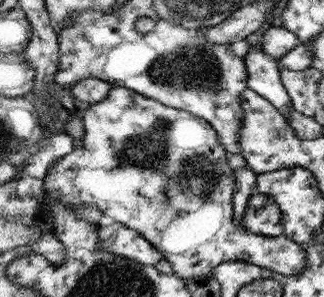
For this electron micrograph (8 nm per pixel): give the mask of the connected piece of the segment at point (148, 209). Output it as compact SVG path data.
M114 87L110 91L107 100L92 105L86 112L85 125L87 134L84 138L82 148L72 154L64 157L57 166L54 166L47 176L46 198L52 197L56 202L64 202L72 210L85 204L86 206L98 206L98 208L107 216L112 217L116 222L125 224L128 228L140 231L156 248L160 249L165 258L173 262L178 275L191 279L192 277L212 276L214 269L220 264L228 261L244 261L246 264L255 264L264 269L276 272L278 276L294 277L308 267L308 253L302 245L295 240L289 239L284 235L264 236L263 234L252 234L244 228L236 228L232 224L232 194L235 194L234 170L228 166L226 160L227 152L222 148L219 133L211 122L204 118L199 118L193 113L170 107L160 100L139 94L130 88Z

